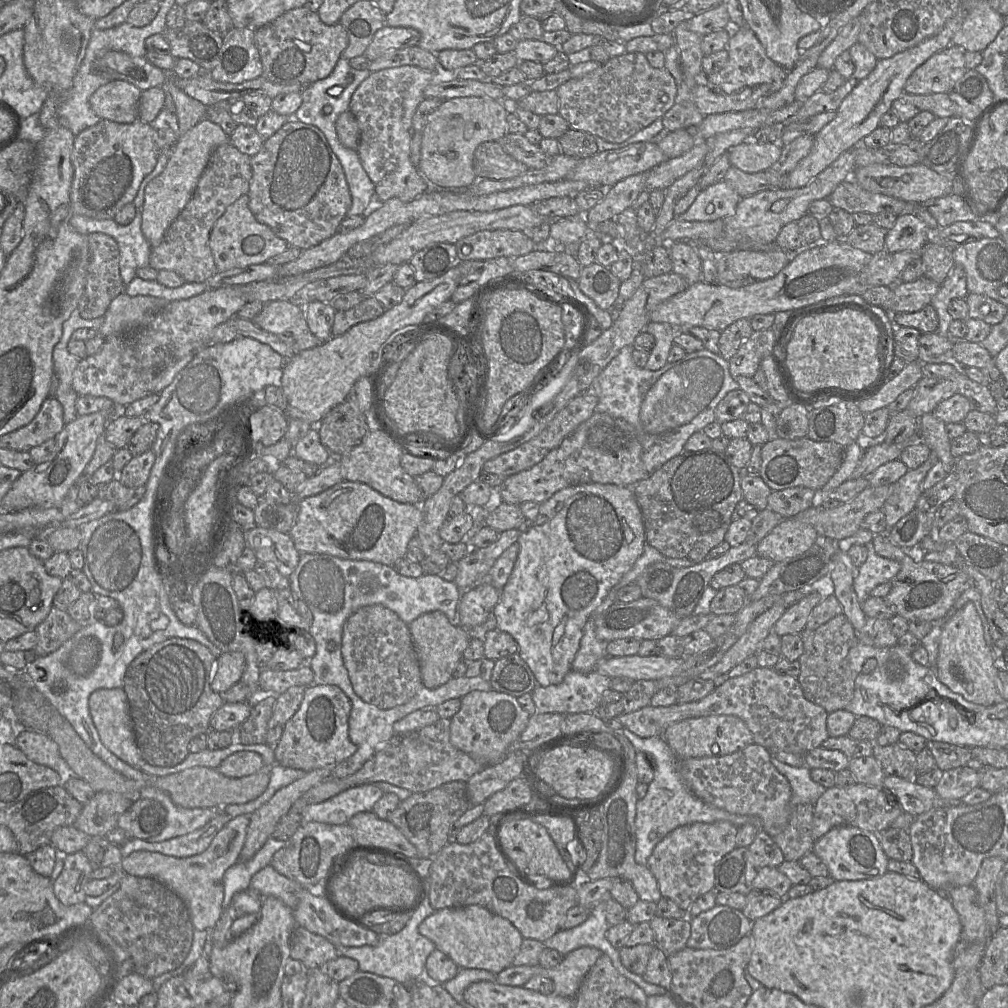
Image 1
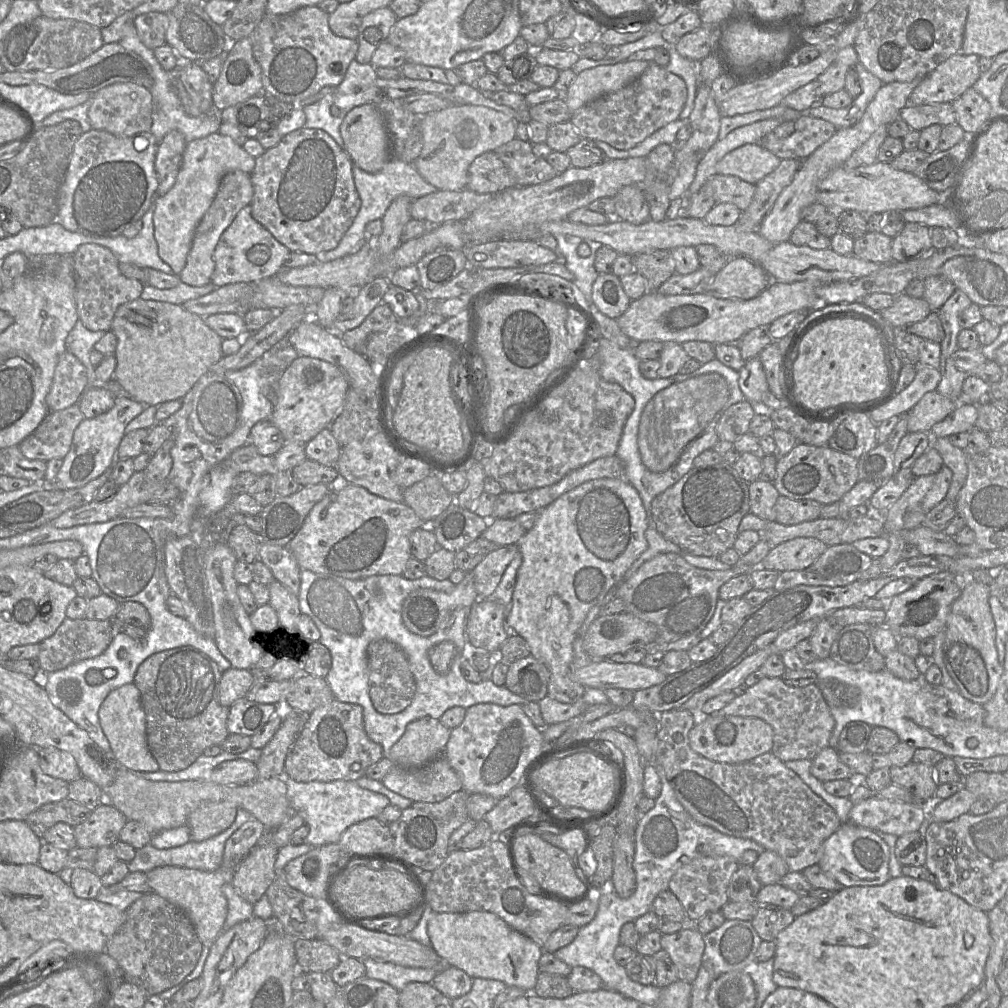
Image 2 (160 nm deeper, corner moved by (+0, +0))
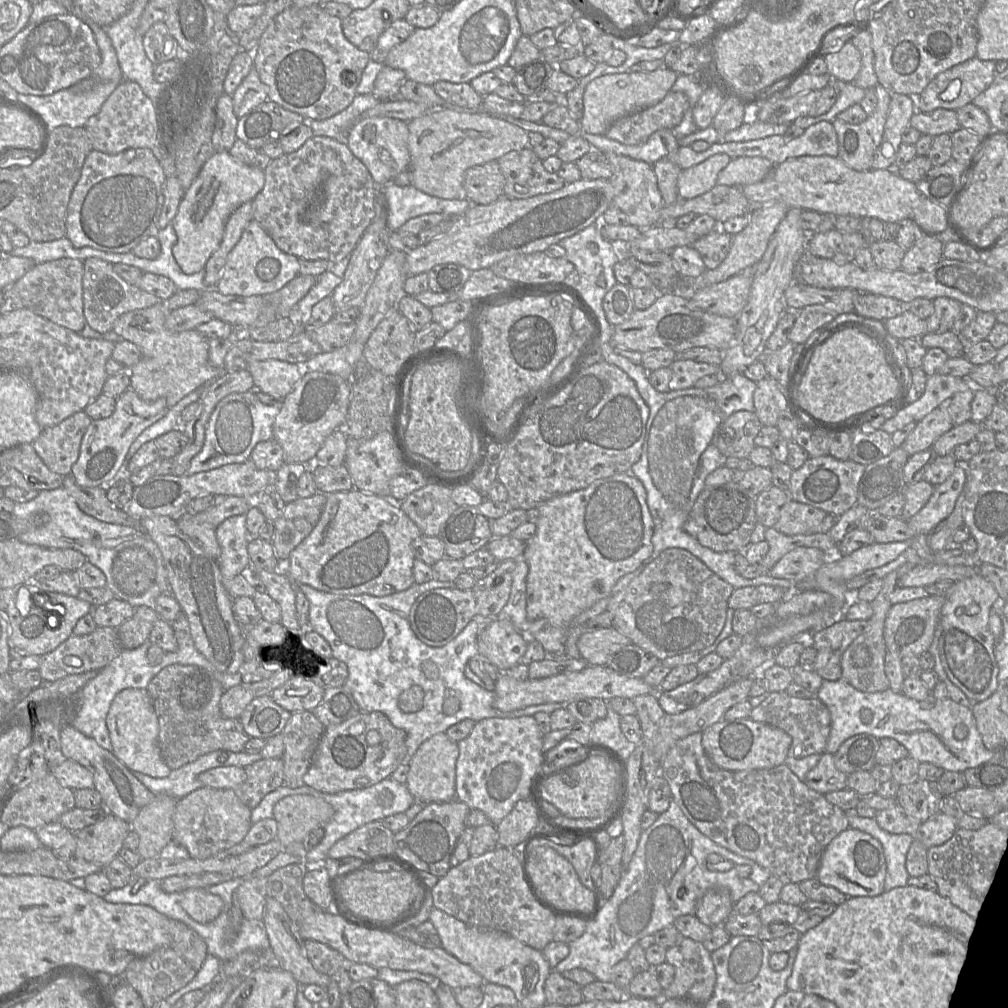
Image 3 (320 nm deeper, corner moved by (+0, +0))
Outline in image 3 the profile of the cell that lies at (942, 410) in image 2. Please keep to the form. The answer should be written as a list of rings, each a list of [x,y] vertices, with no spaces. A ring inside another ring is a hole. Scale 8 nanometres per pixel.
[[[937,407],[916,423],[901,447],[908,456],[930,449],[934,442],[953,426],[948,412]]]

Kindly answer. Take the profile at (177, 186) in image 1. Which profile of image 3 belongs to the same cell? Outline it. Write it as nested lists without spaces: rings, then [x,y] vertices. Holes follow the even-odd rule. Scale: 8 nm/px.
[[[214,152],[207,160],[184,192],[171,222],[177,236],[172,253],[185,274],[194,274],[204,269],[221,243],[225,224],[232,212],[243,203],[253,201],[264,183],[264,171],[238,161],[229,152]]]

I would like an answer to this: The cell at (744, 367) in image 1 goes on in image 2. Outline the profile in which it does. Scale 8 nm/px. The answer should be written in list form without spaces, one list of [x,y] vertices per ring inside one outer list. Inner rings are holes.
[[[759,356],[746,359],[744,366],[739,370],[739,386],[745,399],[761,406],[762,396],[769,387]]]

